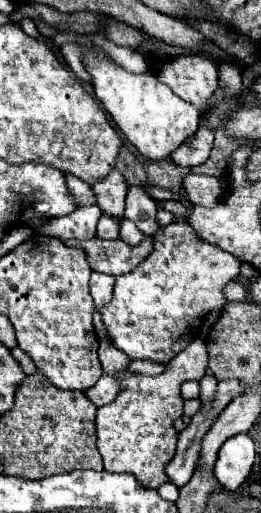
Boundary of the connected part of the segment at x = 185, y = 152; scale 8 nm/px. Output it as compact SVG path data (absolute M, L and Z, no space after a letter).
M199 127L189 143L183 143L179 149L171 153L171 159L181 167L195 167L207 161L211 147L213 147L213 129Z

